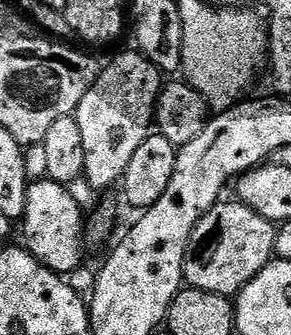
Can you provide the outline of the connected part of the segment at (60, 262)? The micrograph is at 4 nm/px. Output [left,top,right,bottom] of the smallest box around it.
[21,179,85,274]

